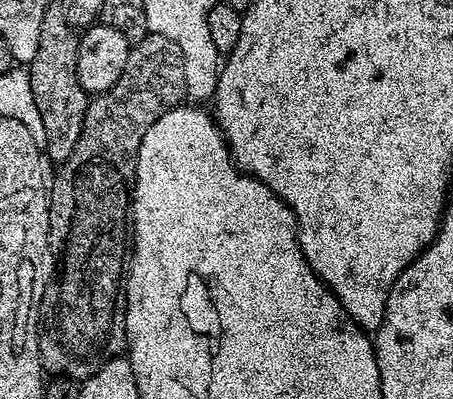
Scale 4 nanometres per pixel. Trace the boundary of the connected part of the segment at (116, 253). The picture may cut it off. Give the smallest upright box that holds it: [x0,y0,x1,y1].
[39,34,185,380]

